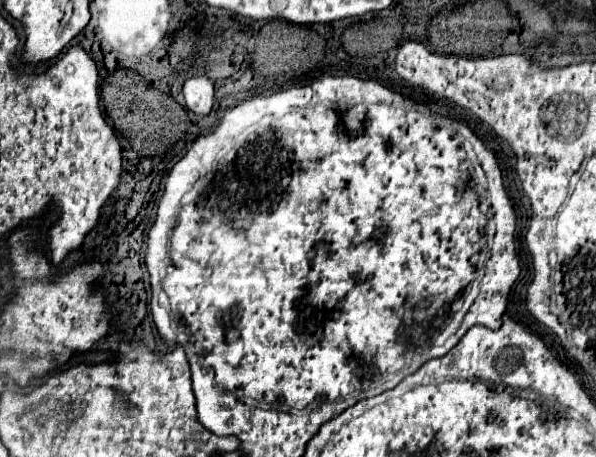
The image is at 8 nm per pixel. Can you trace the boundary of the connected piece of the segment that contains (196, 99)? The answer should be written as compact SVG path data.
M189 77L183 83L183 97L189 111L195 115L207 115L213 107L213 83L207 77Z

